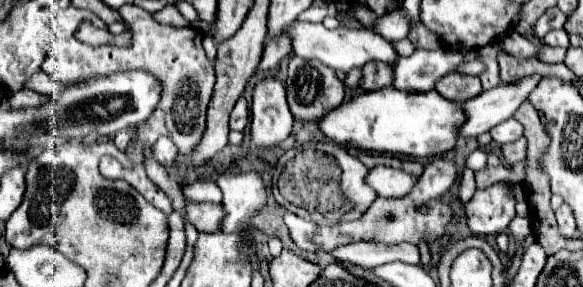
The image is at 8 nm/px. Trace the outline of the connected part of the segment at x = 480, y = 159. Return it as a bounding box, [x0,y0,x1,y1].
[466,149,486,171]

